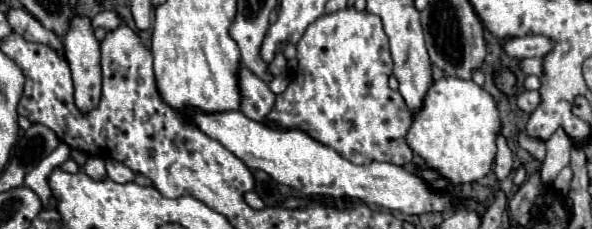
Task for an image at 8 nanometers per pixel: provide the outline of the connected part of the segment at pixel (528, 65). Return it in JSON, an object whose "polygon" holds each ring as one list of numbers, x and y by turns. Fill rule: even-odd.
{"polygon":[[523,59,521,65,527,75,537,75,537,77,543,75,543,61,541,59]]}

